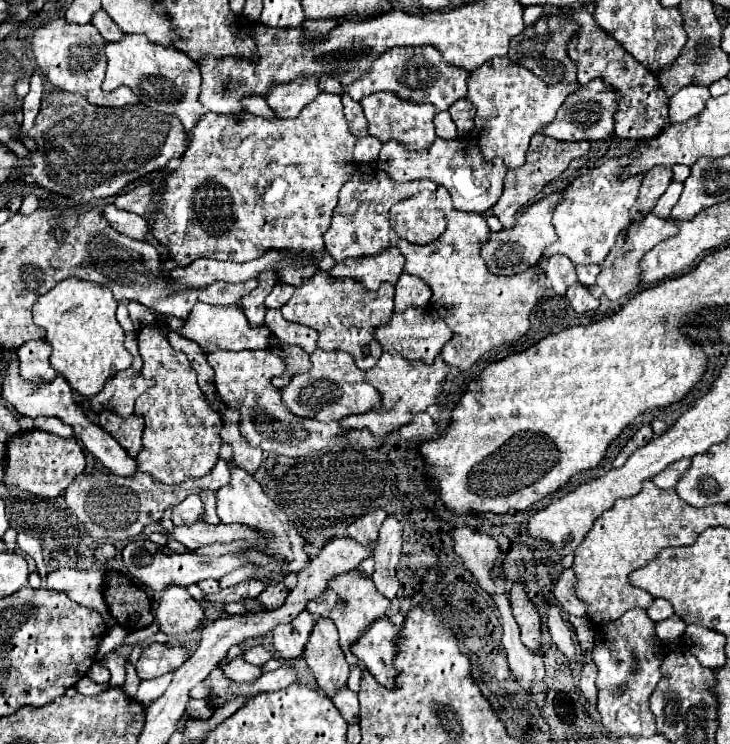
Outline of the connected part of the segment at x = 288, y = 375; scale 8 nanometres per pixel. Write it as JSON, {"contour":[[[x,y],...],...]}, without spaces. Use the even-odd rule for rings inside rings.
{"contour":[[[283,345],[277,349],[277,353],[281,353],[287,367],[281,377],[273,379],[273,385],[277,389],[283,389],[297,373],[305,373],[309,369],[309,355],[301,347],[293,347],[293,345]]]}

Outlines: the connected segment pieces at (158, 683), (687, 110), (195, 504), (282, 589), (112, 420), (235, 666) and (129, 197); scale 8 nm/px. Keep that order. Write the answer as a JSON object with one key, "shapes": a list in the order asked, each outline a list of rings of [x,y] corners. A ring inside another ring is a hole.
{"shapes":[[[[165,673],[161,677],[157,677],[157,679],[141,681],[139,689],[137,689],[137,695],[135,695],[135,701],[141,703],[143,707],[149,707],[151,701],[155,701],[157,697],[161,697],[161,693],[165,693],[171,679],[173,679],[173,673]]],[[[689,85],[681,89],[669,101],[669,123],[685,123],[703,113],[707,99],[711,97],[709,87]]],[[[189,495],[189,497],[185,497],[185,501],[181,501],[173,509],[171,519],[173,519],[175,525],[193,525],[201,519],[203,511],[205,511],[205,505],[199,499],[199,495]]],[[[281,581],[279,583],[269,583],[263,589],[263,593],[259,595],[259,601],[265,609],[277,609],[285,603],[287,595],[289,595],[289,589],[285,587],[285,583],[281,583]]],[[[109,409],[97,415],[99,415],[99,425],[107,433],[111,433],[121,443],[121,447],[127,449],[131,457],[135,457],[141,451],[141,431],[143,431],[141,417],[135,417],[135,413],[129,417],[117,417],[117,413],[109,413]]],[[[238,657],[228,663],[223,671],[229,679],[242,682],[253,682],[261,677],[262,667],[254,666],[243,660],[243,657]]],[[[139,183],[131,191],[119,193],[115,197],[115,205],[119,209],[143,215],[147,211],[147,207],[151,205],[151,199],[153,199],[153,185],[151,183]]]]}

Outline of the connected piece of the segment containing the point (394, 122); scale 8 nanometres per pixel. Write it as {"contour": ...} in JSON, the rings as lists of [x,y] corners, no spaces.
{"contour":[[[381,91],[381,93],[373,93],[373,95],[365,97],[365,101],[361,101],[361,107],[369,121],[369,135],[373,135],[381,141],[397,139],[397,141],[405,143],[407,149],[419,151],[419,149],[429,147],[435,139],[433,117],[437,111],[433,109],[433,105],[417,105],[417,111],[407,111],[407,105],[397,95],[393,95],[389,91]]]}

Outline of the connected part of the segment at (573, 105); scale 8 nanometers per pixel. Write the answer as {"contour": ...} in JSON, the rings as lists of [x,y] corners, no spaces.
{"contour":[[[593,79],[587,85],[581,85],[577,93],[571,93],[565,103],[561,105],[557,117],[553,123],[549,123],[543,129],[543,135],[553,137],[557,141],[597,141],[607,139],[613,135],[615,125],[615,109],[617,109],[617,97],[619,93],[611,87],[607,87],[601,79]]]}

